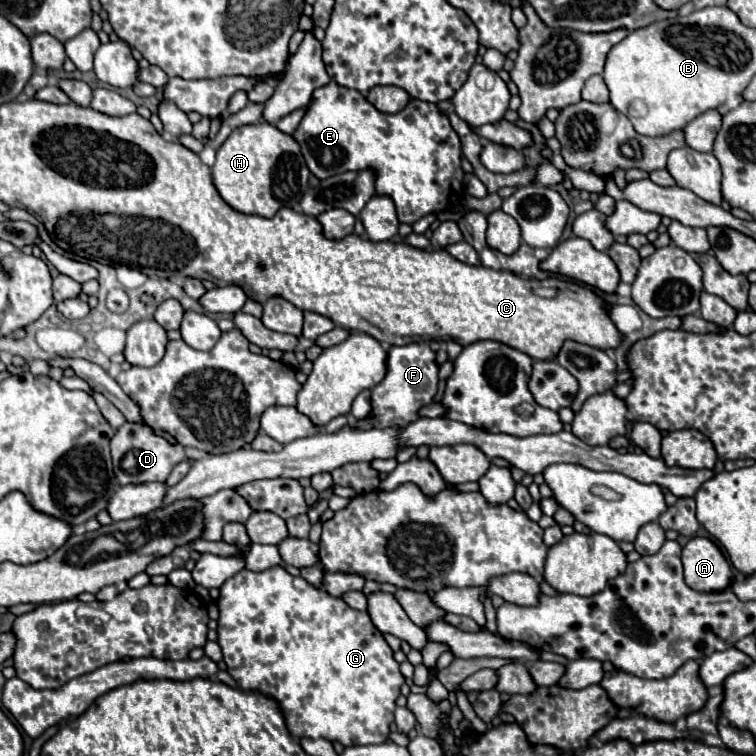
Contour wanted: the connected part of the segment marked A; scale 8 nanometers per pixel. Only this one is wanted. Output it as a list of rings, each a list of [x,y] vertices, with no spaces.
[[[692,538],[682,548],[684,580],[696,592],[720,592],[730,586],[732,570],[720,548],[710,538]]]

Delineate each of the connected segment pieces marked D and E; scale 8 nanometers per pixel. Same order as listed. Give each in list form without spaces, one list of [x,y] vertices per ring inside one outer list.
[[[126,422],[124,426],[120,426],[116,430],[114,438],[110,440],[110,446],[112,446],[112,466],[114,466],[114,474],[116,474],[118,484],[166,482],[172,468],[178,462],[186,460],[184,448],[180,444],[176,444],[176,446],[168,444],[166,438],[152,434],[152,430],[148,426],[142,426],[142,424]]]
[[[330,82],[312,92],[312,102],[292,138],[300,144],[308,170],[320,180],[346,170],[374,170],[376,194],[392,198],[404,224],[442,210],[444,198],[450,208],[464,194],[460,138],[438,104],[410,100],[398,114],[382,114],[360,92]]]

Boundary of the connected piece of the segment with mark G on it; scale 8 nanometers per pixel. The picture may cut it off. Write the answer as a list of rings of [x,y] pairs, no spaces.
[[[272,566],[272,570],[262,570],[262,572],[252,572],[252,570],[244,568],[238,574],[234,574],[232,578],[228,578],[224,582],[224,586],[220,588],[218,610],[220,610],[220,618],[218,618],[216,632],[218,632],[218,644],[224,654],[224,662],[228,666],[226,668],[228,674],[238,682],[238,686],[242,690],[258,690],[258,692],[278,700],[278,704],[284,712],[284,718],[286,718],[286,726],[294,740],[326,738],[330,742],[340,742],[342,746],[364,746],[364,744],[384,744],[390,738],[390,724],[394,722],[394,708],[396,708],[396,700],[400,696],[400,688],[404,684],[404,676],[400,674],[398,662],[394,660],[392,650],[384,640],[384,634],[380,634],[376,630],[376,626],[372,626],[368,612],[350,608],[342,598],[330,596],[324,588],[316,588],[300,576],[290,576],[282,566]]]

